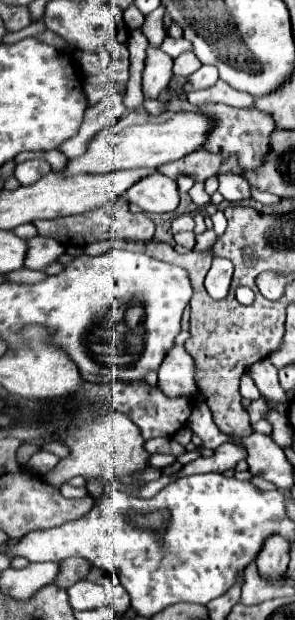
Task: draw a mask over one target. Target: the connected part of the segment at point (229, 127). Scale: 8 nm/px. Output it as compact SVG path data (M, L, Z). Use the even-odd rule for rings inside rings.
M165 87L161 95L157 97L159 103L165 105L165 111L185 111L185 113L201 113L211 121L211 131L207 135L207 141L203 143L203 149L207 153L219 153L223 157L235 155L239 161L241 171L259 171L263 167L263 159L271 151L271 133L275 131L275 119L271 113L261 111L257 107L249 109L239 109L239 107L229 107L223 103L211 103L211 105L193 105L187 99L181 99L179 95L173 93L171 87Z

